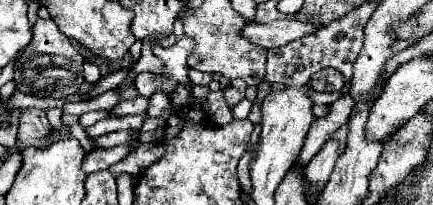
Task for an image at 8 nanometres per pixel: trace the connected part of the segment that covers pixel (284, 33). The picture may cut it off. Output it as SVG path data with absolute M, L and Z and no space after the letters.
M284 18L284 20L274 20L270 24L250 22L250 24L246 24L246 30L240 32L240 36L248 38L256 46L270 50L270 48L280 48L306 34L312 34L314 30L316 30L316 26L310 22L298 22L292 18Z

